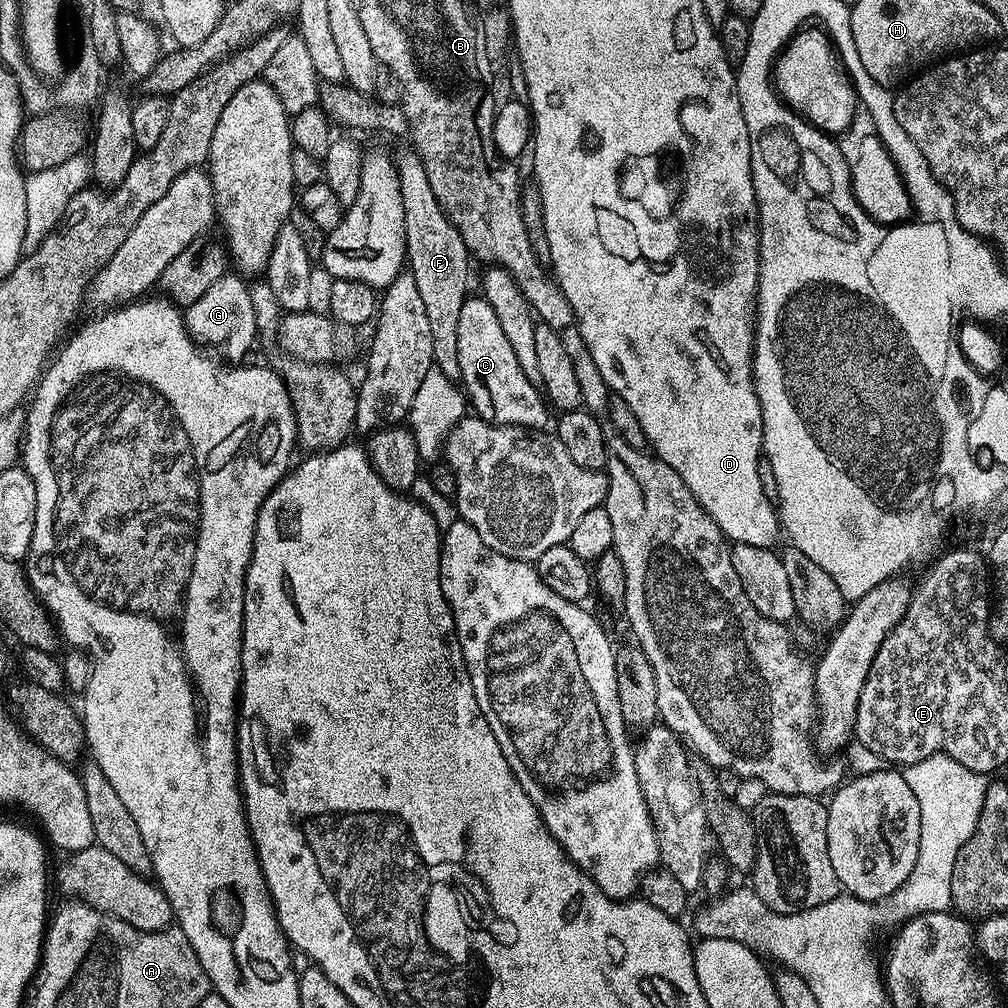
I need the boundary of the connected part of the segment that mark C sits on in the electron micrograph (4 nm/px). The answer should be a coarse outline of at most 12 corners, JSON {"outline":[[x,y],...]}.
{"outline":[[494,306],[458,314],[459,381],[490,424],[547,429],[549,405]]}

